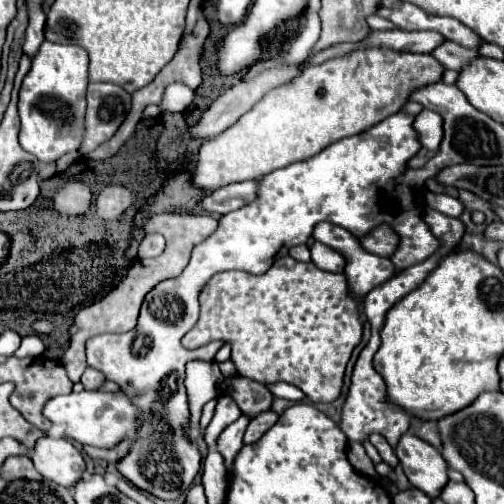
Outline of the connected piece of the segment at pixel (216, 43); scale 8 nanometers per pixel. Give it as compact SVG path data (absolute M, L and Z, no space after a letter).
M208 18L210 26L212 26L212 32L204 44L204 54L202 54L202 60L200 60L200 66L202 66L202 84L198 90L194 90L194 102L188 106L186 110L186 122L188 126L194 126L198 124L198 120L202 118L202 114L206 112L206 108L226 90L230 88L232 84L236 84L244 72L238 72L234 76L222 76L218 72L218 48L222 44L222 36L226 36L226 32L230 28L222 26L218 22L218 18Z

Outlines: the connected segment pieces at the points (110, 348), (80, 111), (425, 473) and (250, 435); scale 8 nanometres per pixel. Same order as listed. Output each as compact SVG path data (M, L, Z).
M398 112L394 116L388 116L378 126L372 126L366 132L360 132L356 136L342 138L342 140L330 144L314 158L294 162L290 166L270 172L260 182L258 198L254 202L246 204L244 208L222 216L218 230L194 248L192 258L190 258L188 266L184 268L184 272L178 278L164 280L144 298L138 326L134 330L130 330L126 334L102 334L102 336L94 336L88 340L88 344L86 344L88 366L100 370L106 376L106 380L116 382L122 388L122 392L126 392L128 396L134 396L134 406L142 412L142 416L138 416L138 422L140 422L138 436L136 436L130 452L116 464L118 472L126 480L130 480L136 488L150 492L156 498L174 500L174 498L180 498L182 494L186 494L186 490L192 486L194 476L200 470L198 446L188 438L188 430L184 430L184 428L188 428L188 418L190 418L188 394L186 394L186 386L184 386L184 378L186 378L184 368L190 360L212 362L214 354L220 350L222 342L210 342L210 344L204 344L202 348L188 350L182 346L182 338L198 322L198 316L200 316L198 292L214 274L218 274L222 270L242 270L242 272L250 272L250 274L264 274L272 266L272 262L287 256L290 248L306 244L308 238L312 236L312 228L320 220L338 224L338 226L350 230L358 238L368 234L378 224L388 222L400 234L400 246L392 254L392 262L394 262L396 270L404 270L408 266L424 262L428 256L432 256L438 250L440 242L430 232L430 228L422 222L422 208L416 206L414 190L394 184L394 178L406 170L406 162L420 148L422 146L418 140L418 132L414 130L414 116L410 116L406 112Z
M44 40L38 54L32 58L32 68L26 74L20 90L20 146L46 164L56 162L68 152L76 152L84 136L86 86L88 52L82 46L54 44Z
M404 434L396 446L396 456L410 484L422 490L426 496L436 498L440 490L446 486L446 460L434 446L426 444L418 436Z
M268 410L268 412L259 414L253 418L248 428L246 428L243 437L244 444L253 444L256 440L260 440L260 438L266 434L266 430L268 430L276 420L278 420L278 416L276 416L272 410Z

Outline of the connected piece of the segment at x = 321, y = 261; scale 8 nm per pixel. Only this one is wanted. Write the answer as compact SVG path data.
M312 242L310 252L312 252L312 262L322 270L342 272L342 268L346 266L346 260L342 260L342 254L334 252L334 248L326 248L326 244Z

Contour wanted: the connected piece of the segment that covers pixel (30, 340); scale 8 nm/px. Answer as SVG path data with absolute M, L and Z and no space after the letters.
M30 334L30 336L22 338L20 348L14 352L16 358L26 358L26 356L38 358L38 356L42 356L42 354L44 354L44 344L42 344L42 340L40 340L36 334Z

